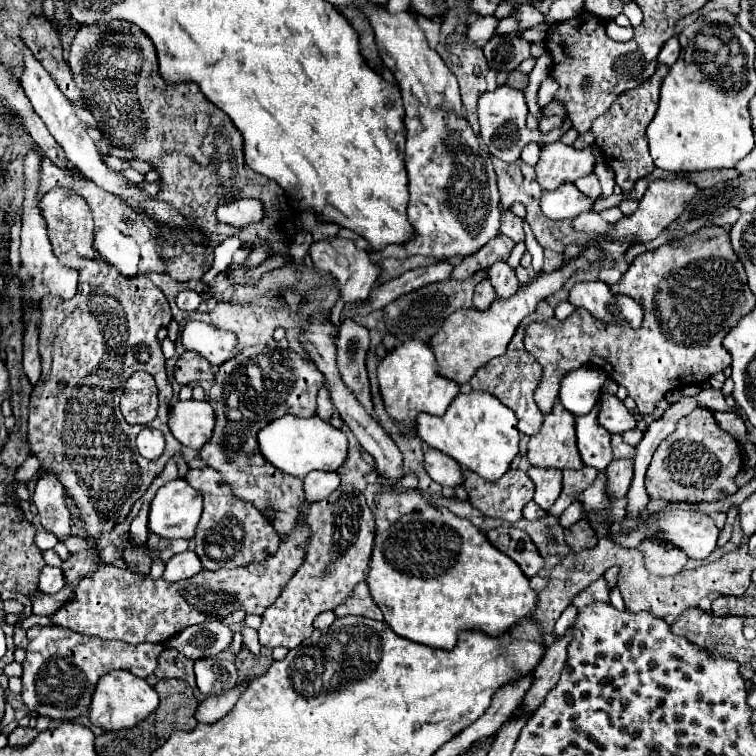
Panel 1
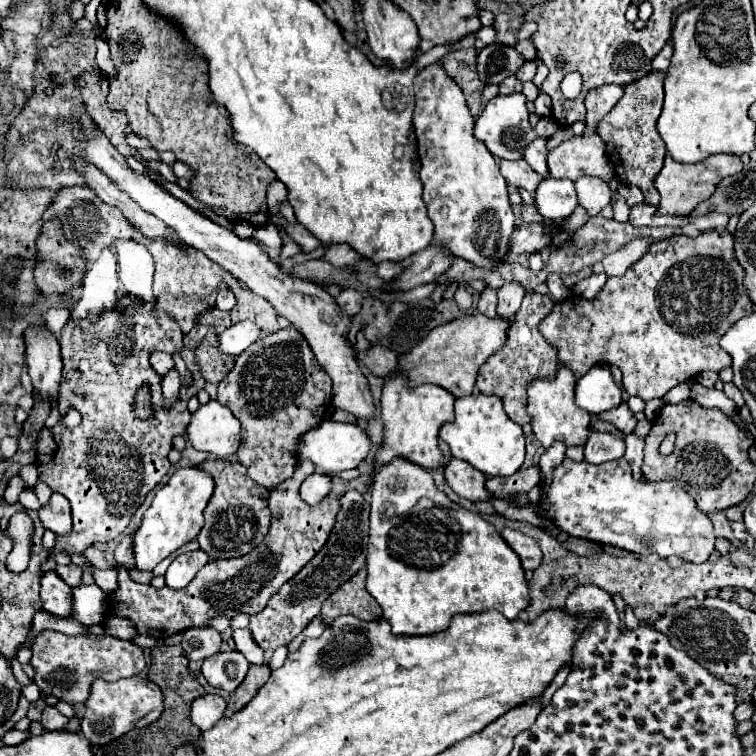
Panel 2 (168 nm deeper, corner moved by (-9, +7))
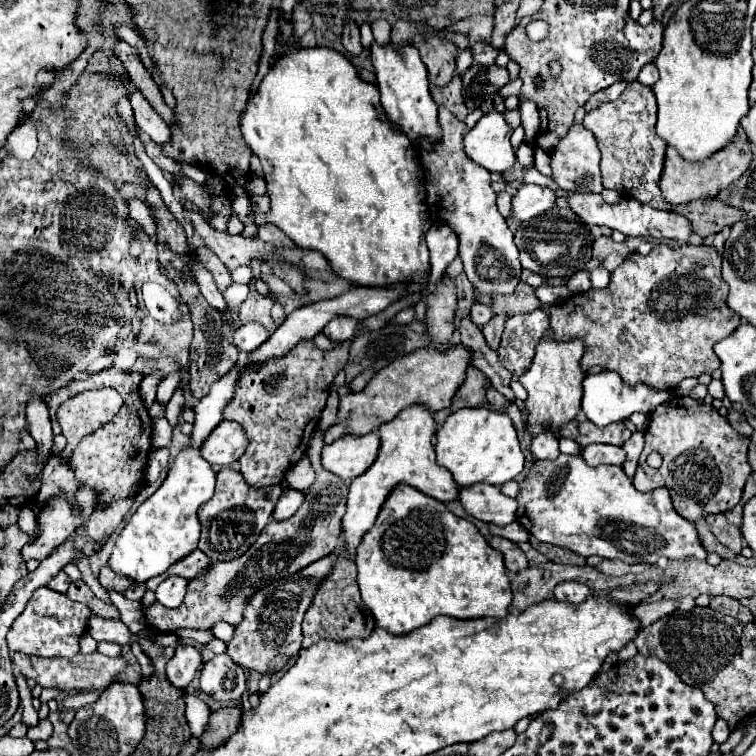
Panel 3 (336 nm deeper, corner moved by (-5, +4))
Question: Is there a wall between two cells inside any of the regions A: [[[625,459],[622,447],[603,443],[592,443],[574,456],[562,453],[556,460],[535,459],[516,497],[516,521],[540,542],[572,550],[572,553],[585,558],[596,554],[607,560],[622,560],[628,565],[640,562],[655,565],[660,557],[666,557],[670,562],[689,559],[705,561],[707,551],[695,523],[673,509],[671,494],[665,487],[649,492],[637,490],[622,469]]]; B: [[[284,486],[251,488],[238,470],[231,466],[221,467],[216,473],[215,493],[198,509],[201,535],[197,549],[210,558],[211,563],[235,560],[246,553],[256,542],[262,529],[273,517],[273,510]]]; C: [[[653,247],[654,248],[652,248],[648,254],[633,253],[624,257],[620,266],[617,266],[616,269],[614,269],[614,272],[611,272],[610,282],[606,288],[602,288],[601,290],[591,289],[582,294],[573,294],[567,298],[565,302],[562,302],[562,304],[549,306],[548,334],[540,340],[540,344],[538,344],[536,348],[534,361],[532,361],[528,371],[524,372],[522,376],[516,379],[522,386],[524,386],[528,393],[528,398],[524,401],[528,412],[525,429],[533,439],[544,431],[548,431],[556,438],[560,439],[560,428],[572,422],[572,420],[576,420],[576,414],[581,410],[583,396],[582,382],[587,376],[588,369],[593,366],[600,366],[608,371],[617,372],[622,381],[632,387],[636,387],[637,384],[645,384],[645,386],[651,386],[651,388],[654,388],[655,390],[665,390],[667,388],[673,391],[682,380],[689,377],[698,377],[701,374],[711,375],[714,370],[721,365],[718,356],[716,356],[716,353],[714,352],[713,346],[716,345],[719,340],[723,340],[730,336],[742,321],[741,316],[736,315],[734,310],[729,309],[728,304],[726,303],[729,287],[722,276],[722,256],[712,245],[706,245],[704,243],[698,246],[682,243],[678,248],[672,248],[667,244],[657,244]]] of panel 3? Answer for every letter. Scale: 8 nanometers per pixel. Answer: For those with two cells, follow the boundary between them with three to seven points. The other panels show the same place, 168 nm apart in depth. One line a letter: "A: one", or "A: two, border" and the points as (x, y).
A: two, border (580, 452), (580, 455), (589, 465), (621, 465)
B: one
C: two, border (548, 334), (556, 340), (579, 338), (583, 341), (583, 353), (578, 364), (586, 373)

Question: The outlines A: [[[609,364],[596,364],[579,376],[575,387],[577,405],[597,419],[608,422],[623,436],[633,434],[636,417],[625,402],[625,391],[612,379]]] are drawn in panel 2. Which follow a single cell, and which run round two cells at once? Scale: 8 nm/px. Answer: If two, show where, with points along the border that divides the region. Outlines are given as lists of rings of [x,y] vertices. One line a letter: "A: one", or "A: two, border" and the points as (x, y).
A: two, border (624, 402), (609, 410), (595, 416)

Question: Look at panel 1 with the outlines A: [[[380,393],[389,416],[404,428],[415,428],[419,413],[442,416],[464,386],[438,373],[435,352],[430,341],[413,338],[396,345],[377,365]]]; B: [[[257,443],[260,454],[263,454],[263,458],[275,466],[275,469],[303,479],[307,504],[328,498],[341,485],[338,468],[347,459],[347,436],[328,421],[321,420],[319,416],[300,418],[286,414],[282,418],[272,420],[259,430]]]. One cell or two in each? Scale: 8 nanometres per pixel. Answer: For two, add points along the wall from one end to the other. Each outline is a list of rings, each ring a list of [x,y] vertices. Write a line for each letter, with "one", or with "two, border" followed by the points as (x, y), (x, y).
A: one
B: two, border (337, 471), (314, 469), (303, 479)

